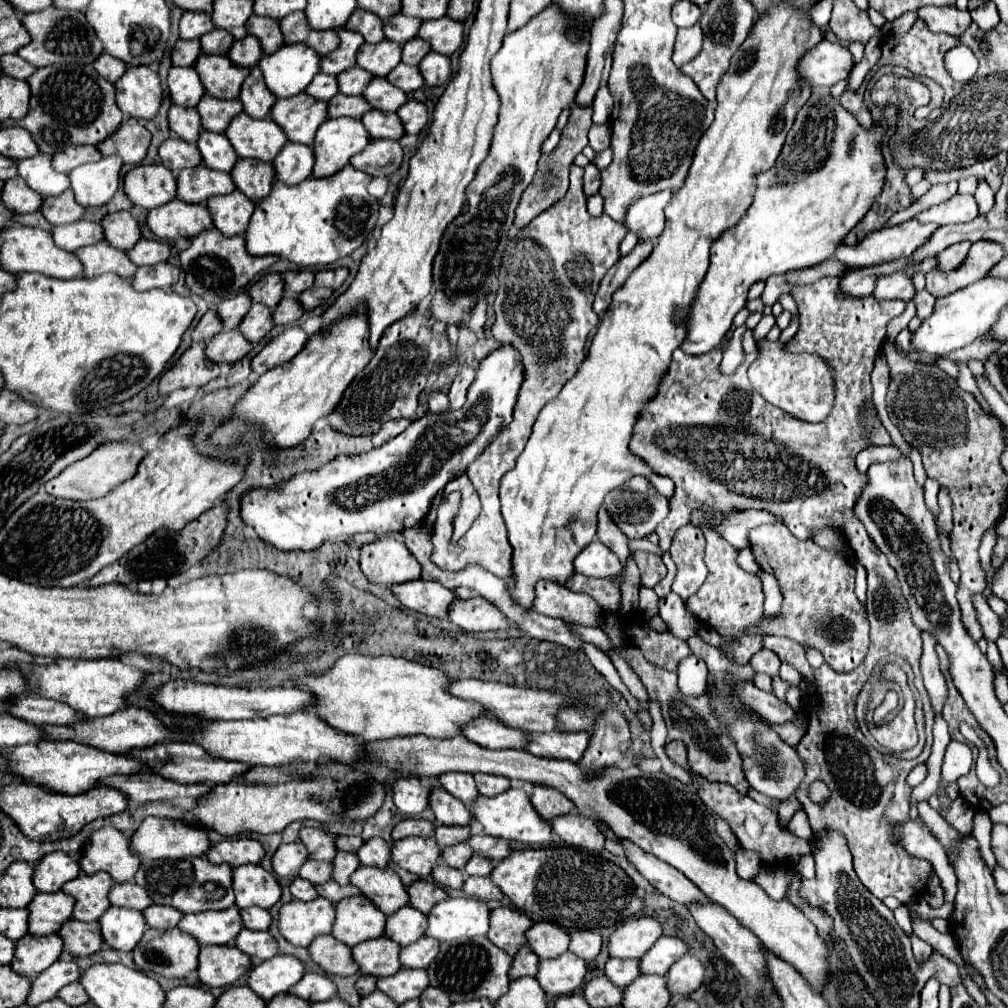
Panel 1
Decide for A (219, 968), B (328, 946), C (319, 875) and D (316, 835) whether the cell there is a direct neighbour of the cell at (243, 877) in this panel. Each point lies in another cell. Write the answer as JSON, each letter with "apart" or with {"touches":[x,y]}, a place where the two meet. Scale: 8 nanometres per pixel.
{"A":"apart","B":"apart","C":"apart","D":"apart"}

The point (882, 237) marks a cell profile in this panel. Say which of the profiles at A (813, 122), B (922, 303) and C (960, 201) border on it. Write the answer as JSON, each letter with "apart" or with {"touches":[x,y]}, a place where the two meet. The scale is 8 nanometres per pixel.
{"A":{"touches":[835,249]},"B":"apart","C":{"touches":[927,223]}}

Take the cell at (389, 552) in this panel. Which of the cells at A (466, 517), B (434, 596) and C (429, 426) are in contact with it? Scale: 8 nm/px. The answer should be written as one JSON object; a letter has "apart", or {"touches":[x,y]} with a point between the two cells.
{"A":"apart","B":{"touches":[404,582]},"C":{"touches":[388,534]}}

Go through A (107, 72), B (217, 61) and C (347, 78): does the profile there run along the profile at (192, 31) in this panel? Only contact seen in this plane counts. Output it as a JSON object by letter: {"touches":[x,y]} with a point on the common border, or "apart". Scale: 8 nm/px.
{"A":"apart","B":"apart","C":"apart"}

